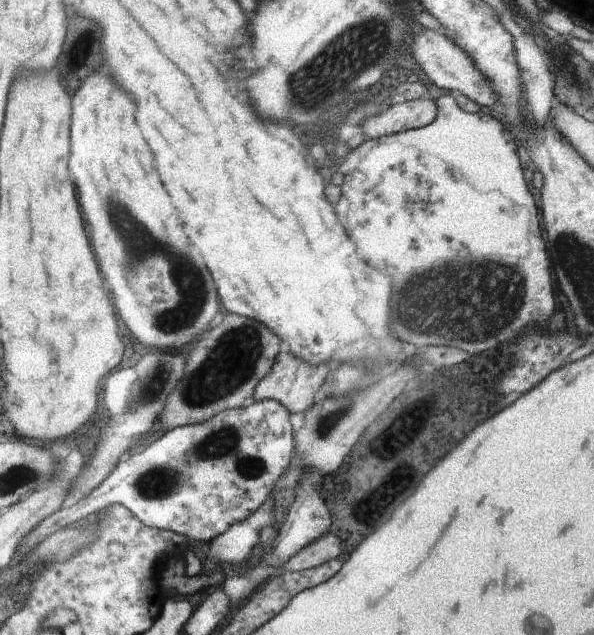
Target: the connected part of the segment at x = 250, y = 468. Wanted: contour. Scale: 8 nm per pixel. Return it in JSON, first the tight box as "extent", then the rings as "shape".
{"extent":[18,399,294,553],"shape":[[[264,399],[262,401],[253,401],[247,406],[238,407],[236,409],[228,409],[222,411],[209,419],[204,421],[204,423],[196,423],[196,425],[184,425],[182,427],[178,426],[175,428],[170,428],[162,437],[156,439],[153,443],[150,443],[144,451],[141,453],[134,453],[134,455],[129,456],[125,460],[120,461],[118,465],[114,468],[114,471],[102,481],[100,487],[97,487],[84,499],[80,499],[75,505],[69,508],[60,508],[58,511],[54,511],[52,515],[44,517],[44,521],[40,525],[36,525],[26,537],[24,541],[20,543],[18,547],[18,552],[28,553],[28,551],[34,549],[37,545],[40,545],[44,539],[48,539],[52,533],[60,531],[63,527],[70,523],[83,523],[85,518],[93,519],[95,516],[101,514],[108,506],[115,506],[116,504],[124,506],[128,511],[131,511],[144,525],[152,527],[154,529],[168,530],[169,532],[174,532],[180,534],[181,536],[186,536],[190,541],[211,541],[211,539],[216,539],[221,533],[224,533],[231,525],[238,523],[238,521],[244,521],[248,519],[252,513],[258,511],[260,506],[268,499],[270,493],[273,491],[276,481],[280,481],[280,477],[286,473],[290,463],[292,463],[292,458],[294,455],[294,445],[293,445],[293,435],[292,435],[292,423],[290,423],[290,413],[284,407],[280,405],[278,401],[272,399]]]}

